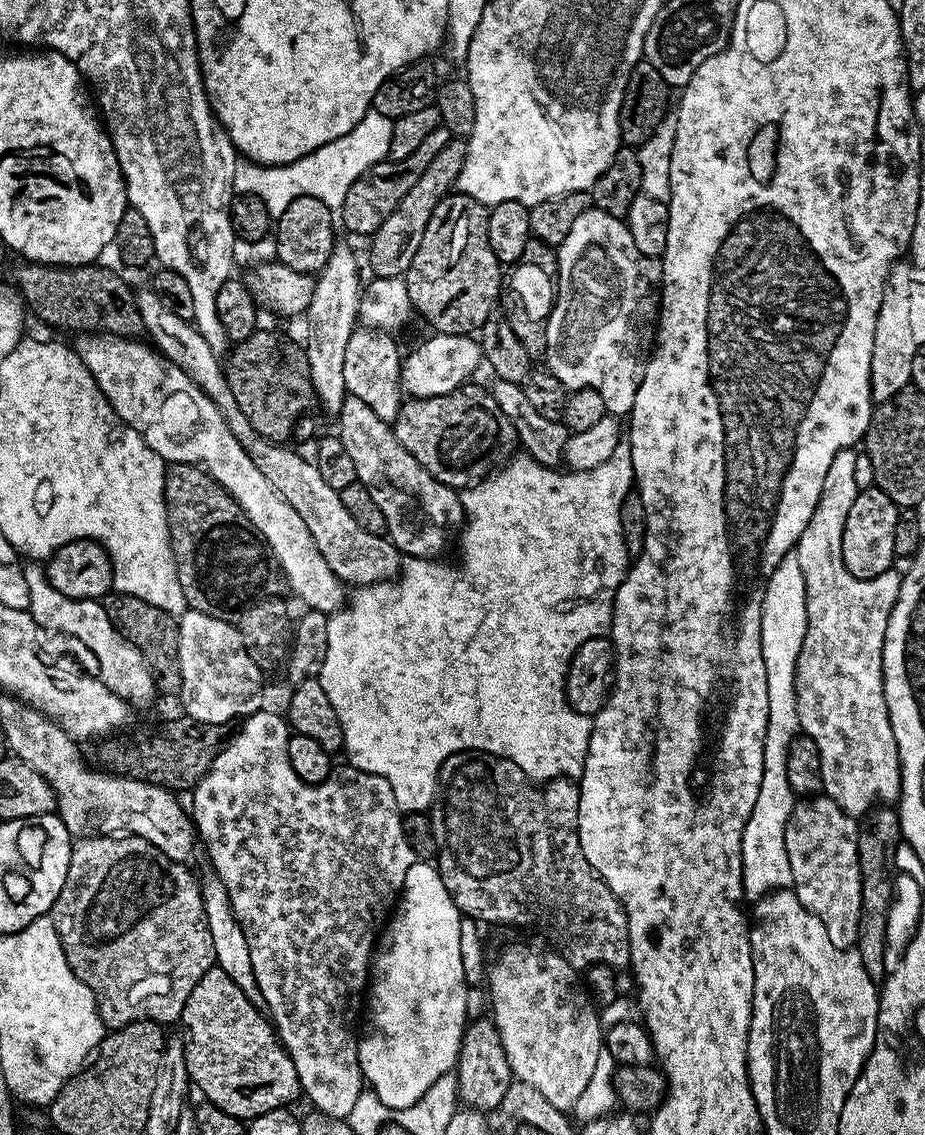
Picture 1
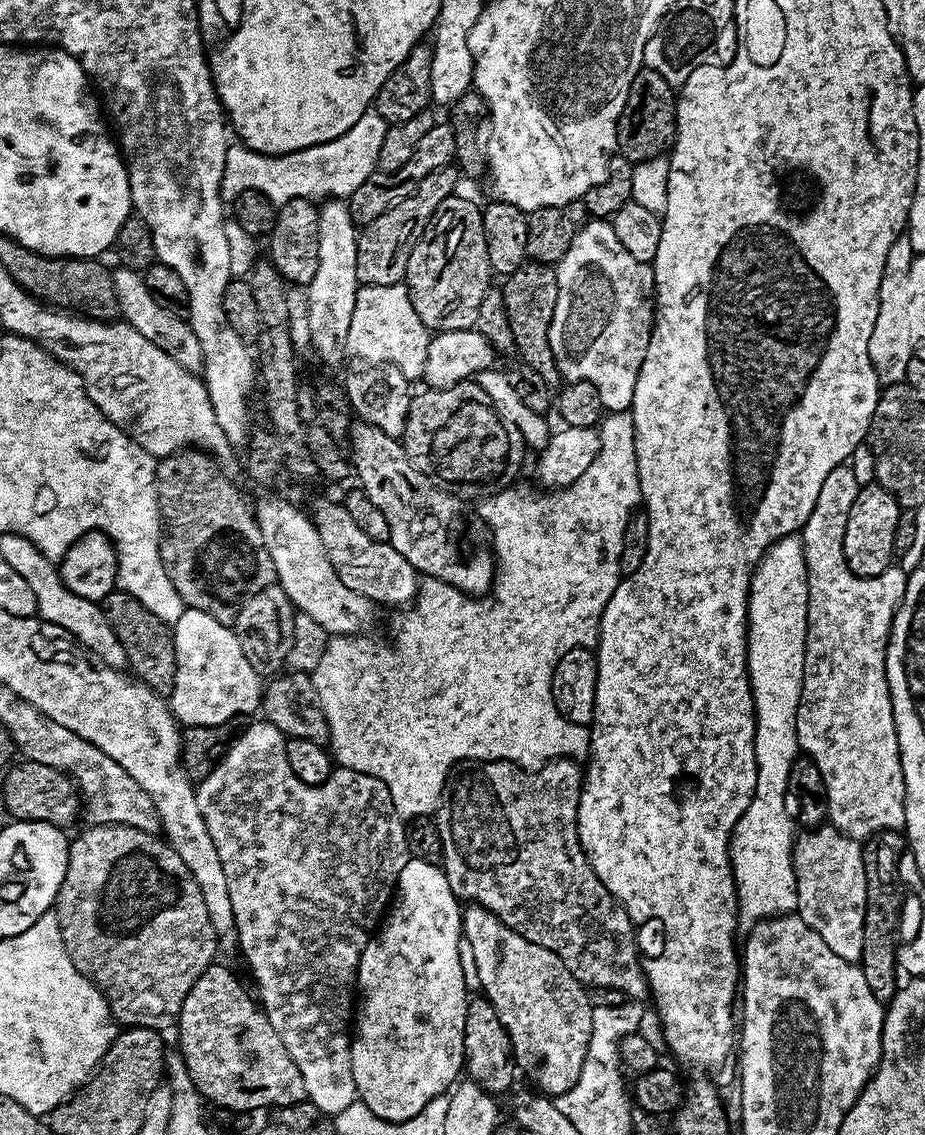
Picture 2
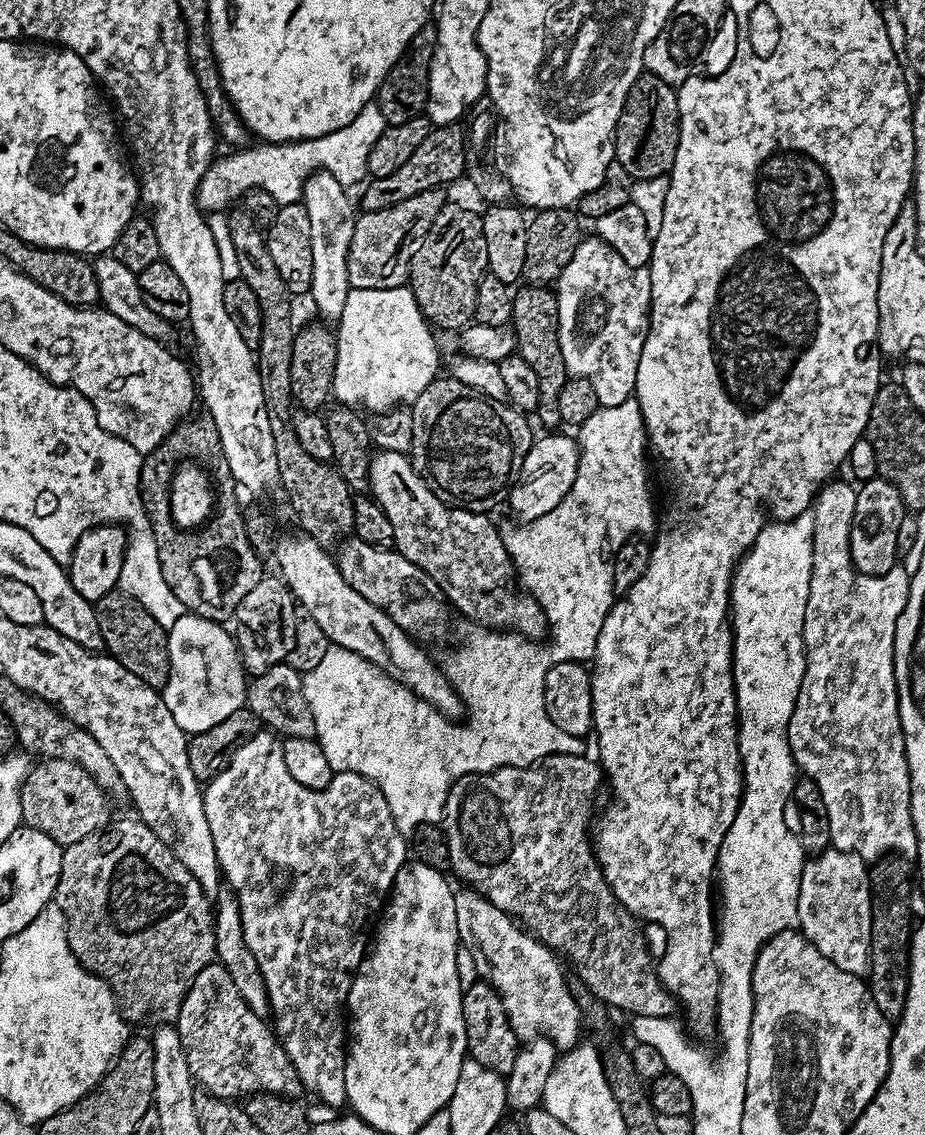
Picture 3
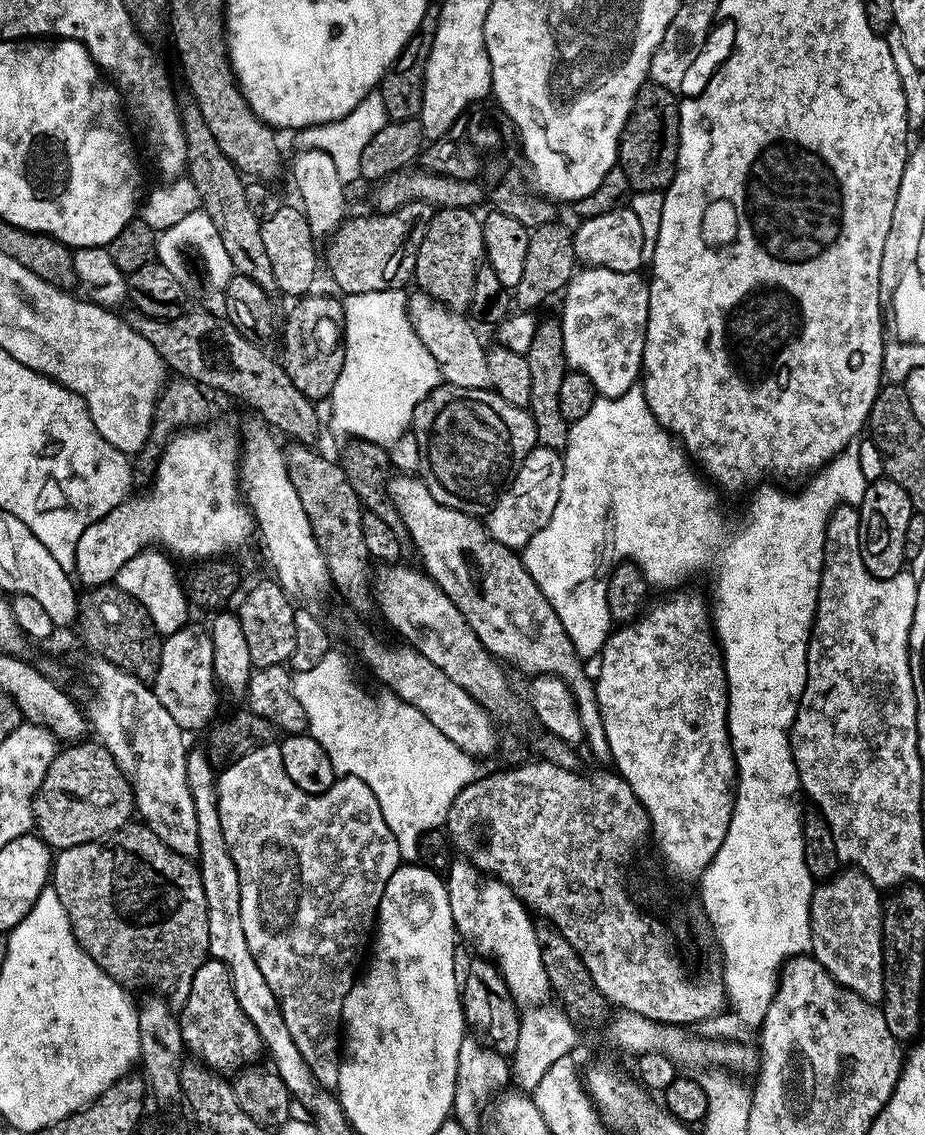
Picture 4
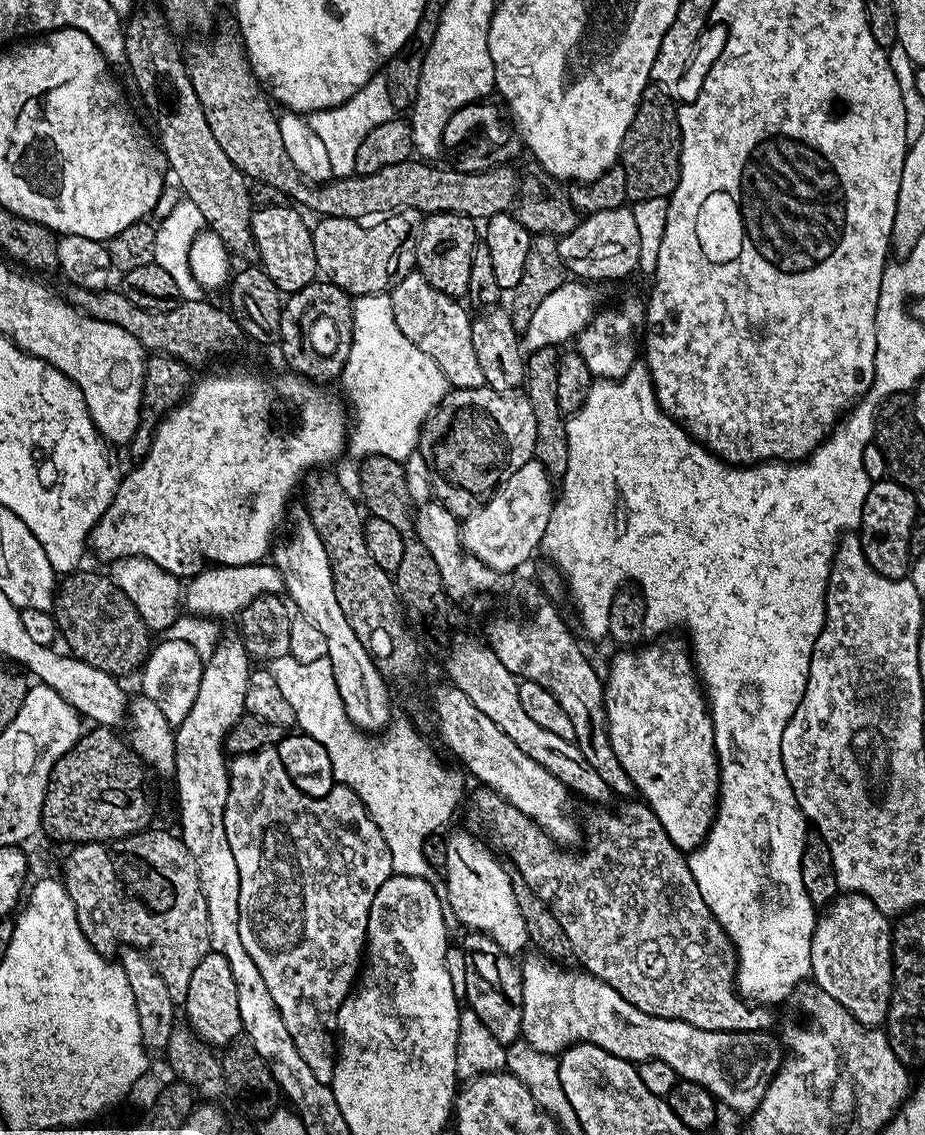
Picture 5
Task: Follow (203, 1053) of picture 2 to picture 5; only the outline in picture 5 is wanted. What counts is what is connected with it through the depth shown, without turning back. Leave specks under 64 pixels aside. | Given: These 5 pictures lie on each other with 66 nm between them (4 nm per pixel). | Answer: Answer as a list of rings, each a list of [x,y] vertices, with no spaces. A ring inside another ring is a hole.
[[[210,950],[202,958],[202,962],[198,962],[194,974],[190,974],[190,990],[186,990],[182,1012],[183,1015],[184,1012],[188,1015],[187,1027],[198,1033],[207,1044],[227,1046],[243,1033],[242,1014],[238,1014],[234,974],[230,974],[230,962],[226,962],[222,954]]]

